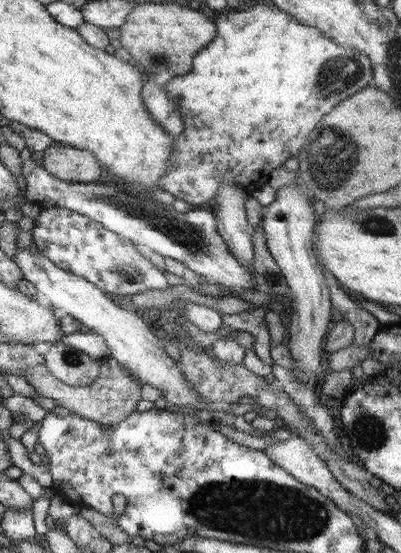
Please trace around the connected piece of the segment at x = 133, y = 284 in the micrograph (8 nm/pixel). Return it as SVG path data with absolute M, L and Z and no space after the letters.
M43 207L34 221L35 226L31 228L32 246L39 253L43 253L43 256L46 256L53 264L57 264L59 268L66 269L67 272L74 273L75 276L81 276L85 280L91 281L109 296L135 295L145 292L145 290L167 290L172 286L167 281L163 273L164 270L159 270L157 266L153 265L147 259L143 249L130 241L123 240L110 229L103 228L103 225L96 220L91 220L88 216L72 212L67 208Z

